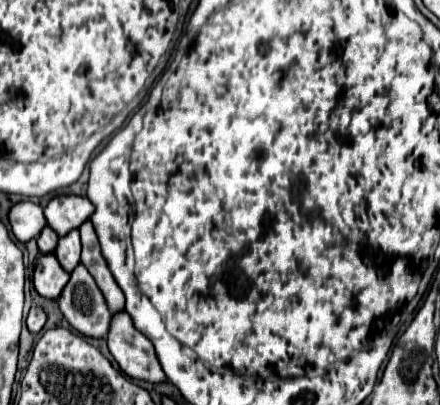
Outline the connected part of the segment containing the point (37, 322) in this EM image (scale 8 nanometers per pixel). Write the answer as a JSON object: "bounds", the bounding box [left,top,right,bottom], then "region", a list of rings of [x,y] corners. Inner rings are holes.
{"bounds":[26,306,46,334],"region":[[[32,306],[30,312],[28,312],[28,318],[26,318],[28,330],[30,330],[32,334],[36,334],[36,332],[40,332],[40,330],[44,328],[44,324],[46,324],[46,314],[44,314],[44,310],[38,308],[38,306]]]}

